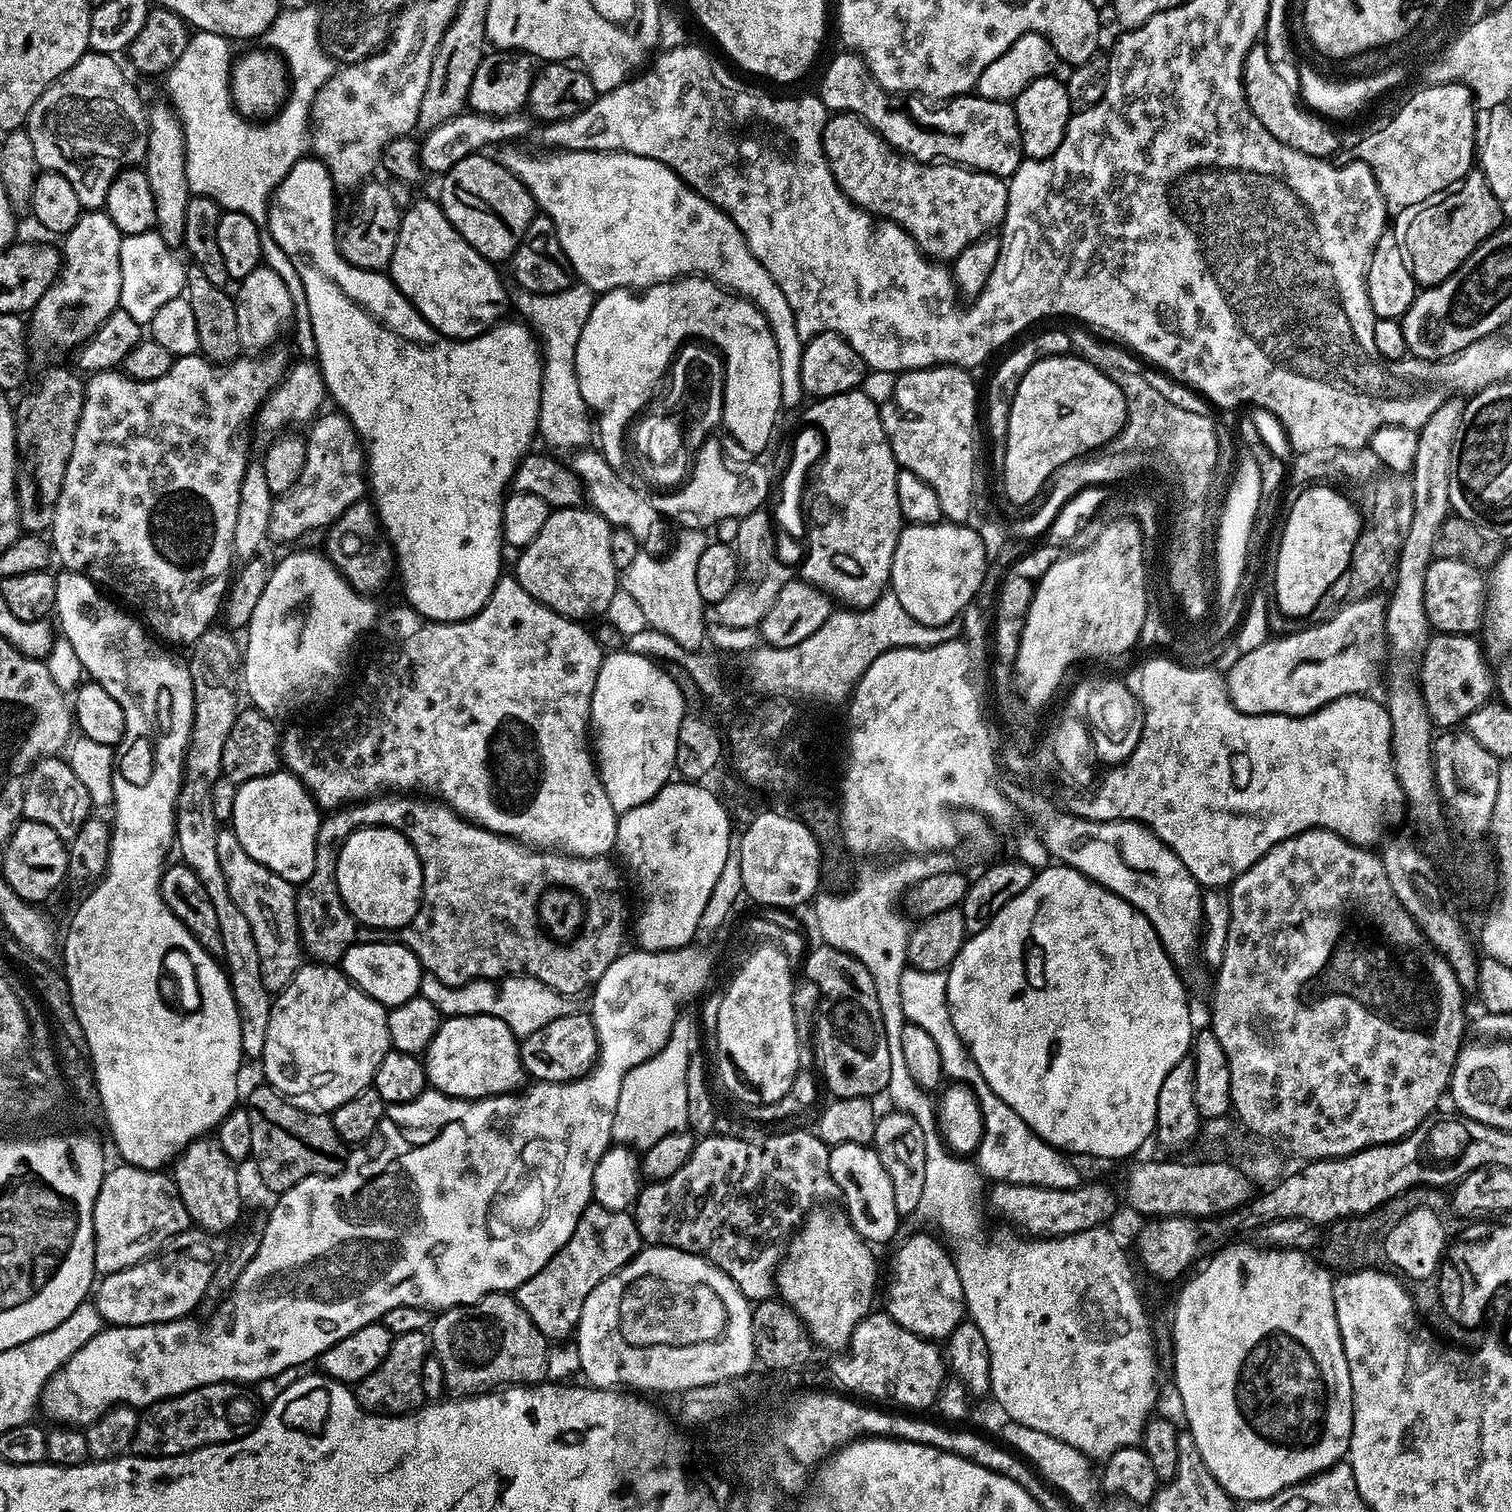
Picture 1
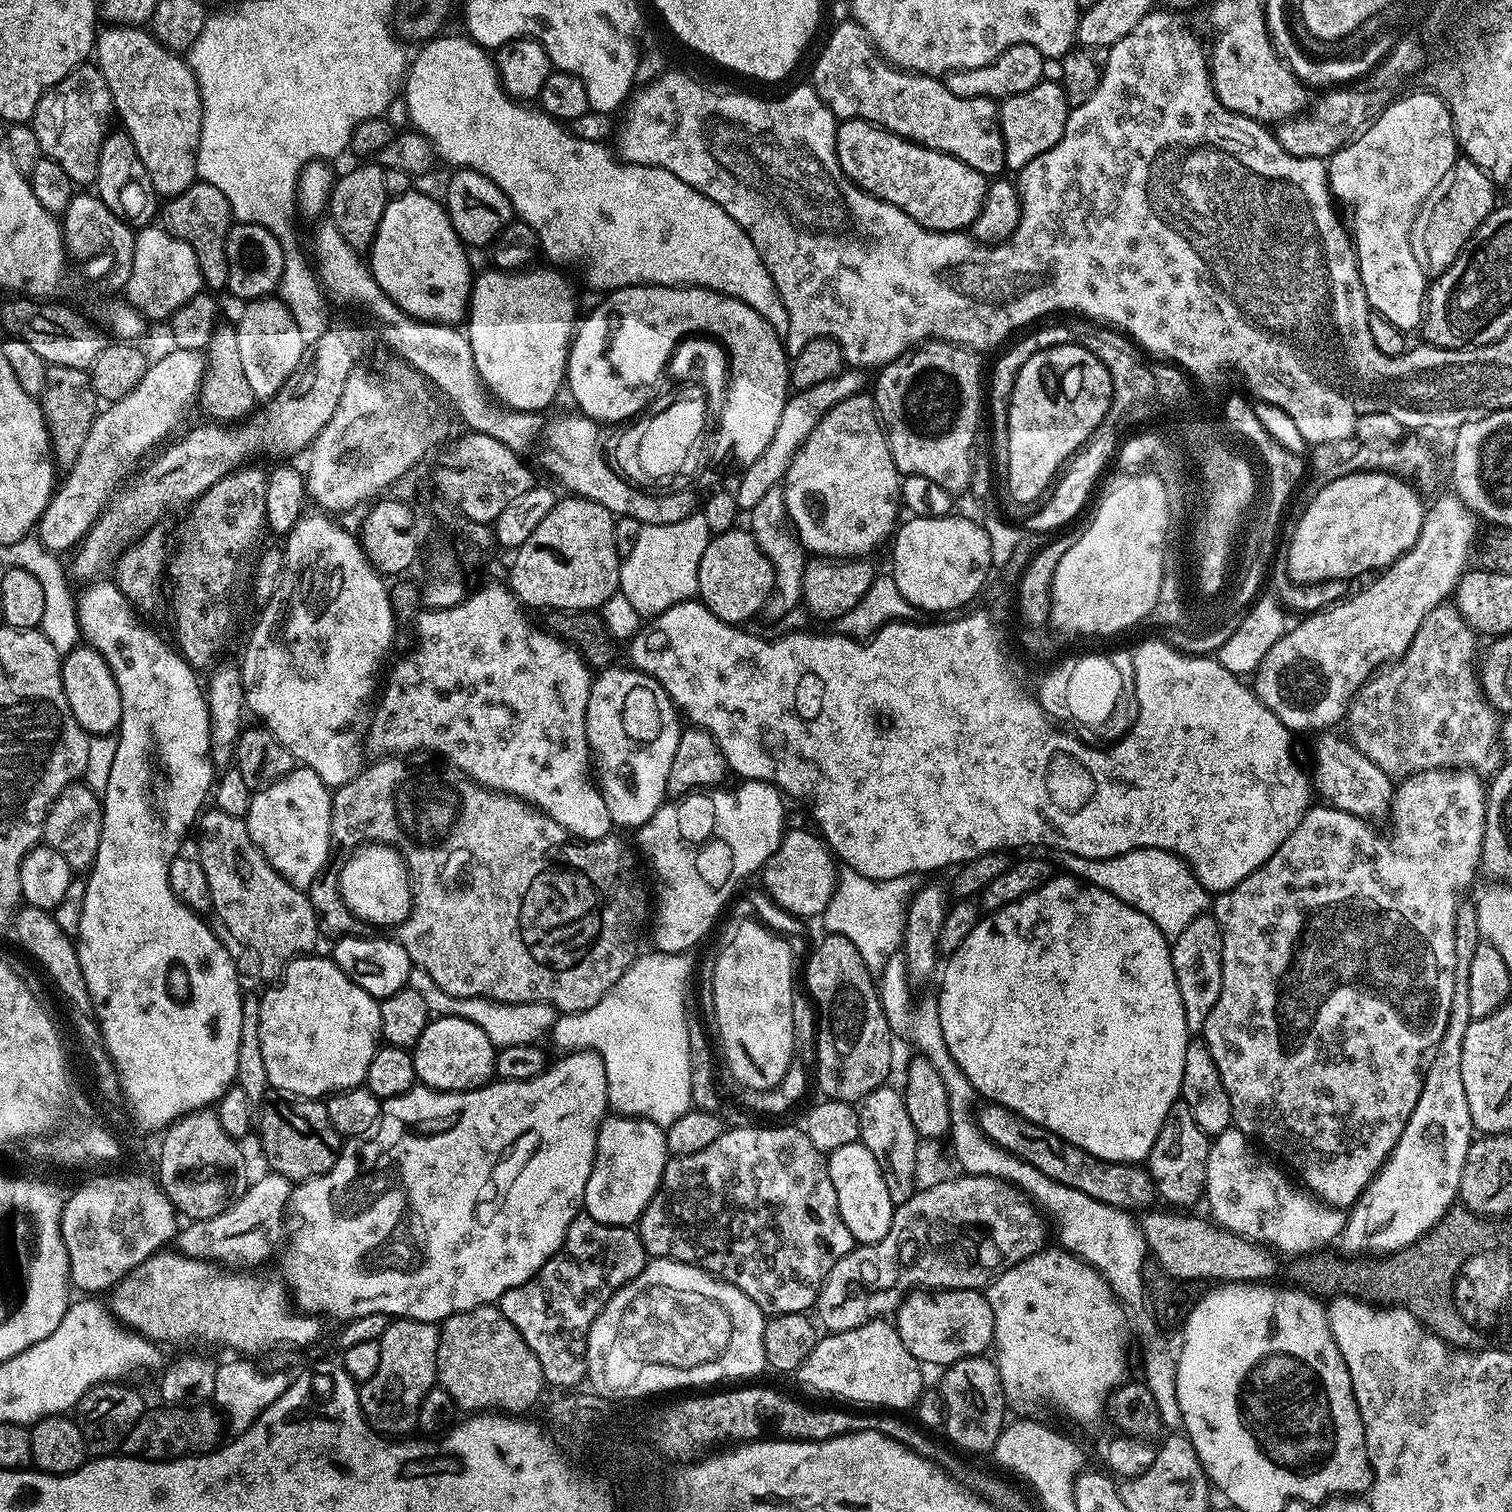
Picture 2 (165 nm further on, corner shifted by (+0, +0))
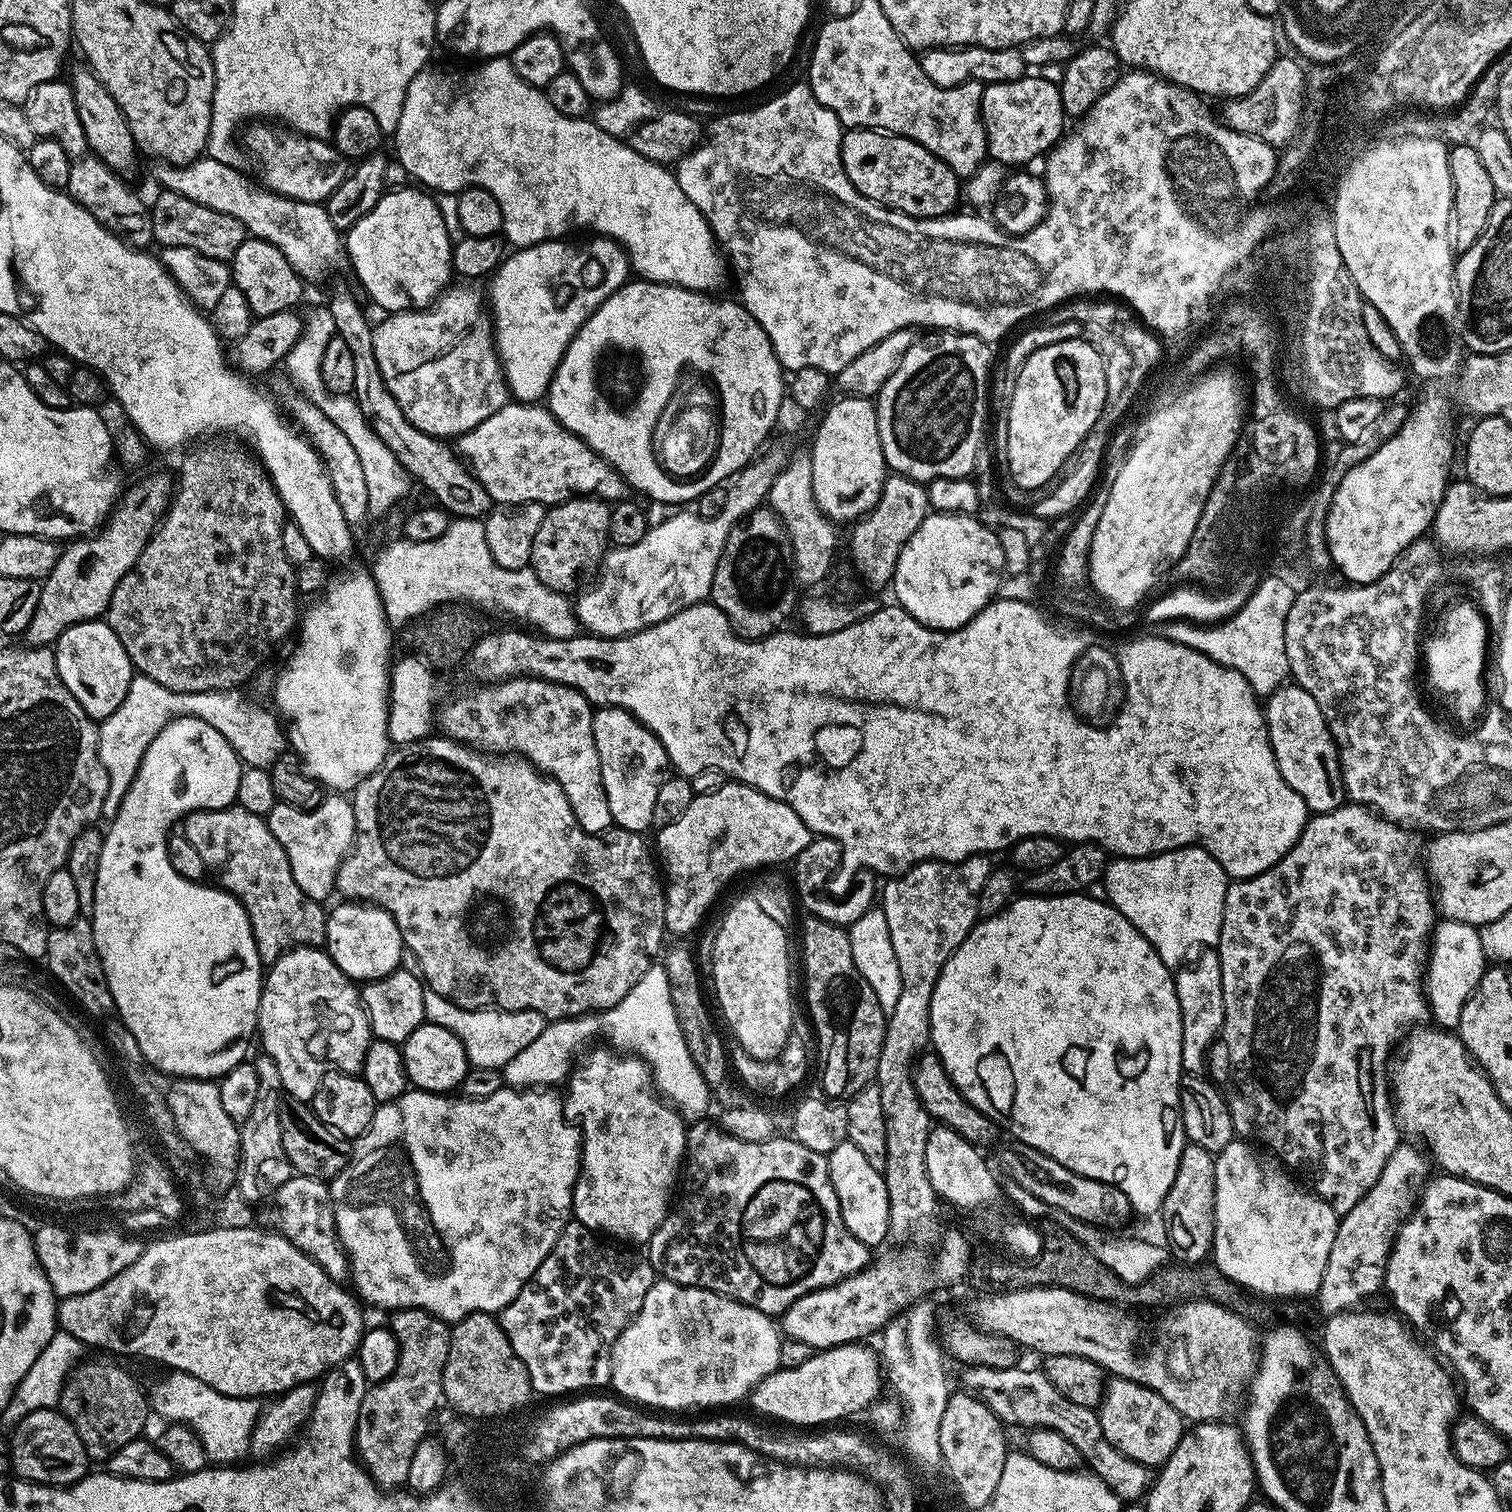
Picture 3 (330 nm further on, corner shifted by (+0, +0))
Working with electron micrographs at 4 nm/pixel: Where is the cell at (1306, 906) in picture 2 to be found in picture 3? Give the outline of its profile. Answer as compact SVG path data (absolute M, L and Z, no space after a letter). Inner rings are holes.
M1346 802L1332 812L1313 815L1296 845L1270 870L1251 876L1248 880L1232 880L1226 890L1218 943L1226 1014L1218 1040L1221 1045L1224 1043L1228 1068L1218 1069L1215 1079L1228 1104L1235 1135L1257 1145L1265 1144L1270 1151L1276 1152L1275 1159L1285 1169L1293 1173L1301 1172L1309 1180L1307 1183L1311 1191L1324 1199L1335 1210L1337 1217L1344 1216L1354 1210L1358 1202L1362 1202L1374 1182L1378 1182L1386 1162L1390 1162L1390 1154L1394 1154L1394 1150L1402 1143L1390 1091L1388 1055L1396 1043L1397 1047L1409 1033L1427 1025L1430 1020L1428 997L1424 995L1423 983L1426 949L1430 944L1432 929L1438 923L1438 909L1430 881L1422 867L1421 845L1419 848L1412 836L1415 835L1409 829L1377 816L1371 808Z

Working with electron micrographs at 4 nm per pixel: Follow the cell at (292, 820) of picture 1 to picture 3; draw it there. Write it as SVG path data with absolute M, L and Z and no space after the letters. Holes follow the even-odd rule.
M328 794L318 807L308 812L277 802L269 810L266 819L270 834L274 834L282 850L286 850L294 882L298 882L298 890L315 900L327 901L327 896L333 895L340 864L352 851L352 842L356 839L351 799L344 794Z

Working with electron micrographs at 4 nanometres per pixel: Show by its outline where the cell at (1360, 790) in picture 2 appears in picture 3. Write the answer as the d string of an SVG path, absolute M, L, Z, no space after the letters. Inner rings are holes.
M1285 682L1267 697L1263 709L1270 746L1274 750L1274 758L1286 786L1290 786L1290 790L1294 790L1294 794L1306 802L1309 813L1332 812L1341 808L1346 803L1346 793L1342 782L1340 755L1326 718L1322 710L1318 710L1318 702L1314 702L1314 697L1302 685Z

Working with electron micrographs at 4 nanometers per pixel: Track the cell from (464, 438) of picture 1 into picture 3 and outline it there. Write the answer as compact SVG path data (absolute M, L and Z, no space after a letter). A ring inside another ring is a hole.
M599 234L584 240L581 244L571 244L571 239L543 240L541 244L531 244L529 248L515 249L505 255L499 268L487 281L486 300L490 305L492 327L496 337L496 353L504 368L508 391L517 401L540 402L548 395L548 387L558 370L564 352L576 337L576 331L584 326L594 313L599 312L619 288L630 280L630 265L624 248L617 240L610 240Z

